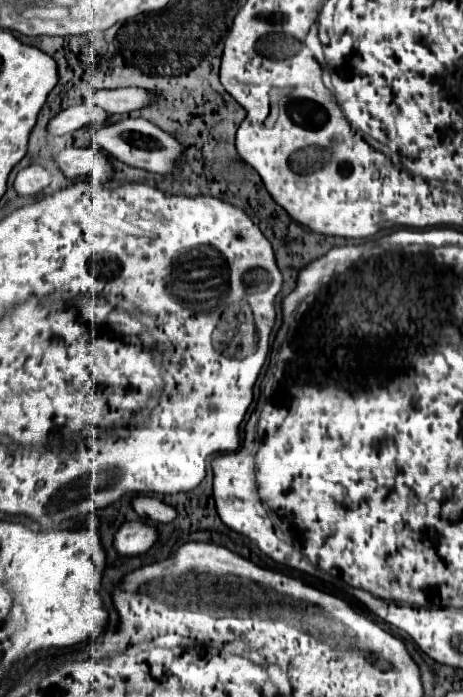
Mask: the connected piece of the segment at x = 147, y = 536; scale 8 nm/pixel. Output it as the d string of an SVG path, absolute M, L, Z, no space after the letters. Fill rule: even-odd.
M140 520L122 524L114 534L114 548L122 556L138 556L150 550L150 546L156 542L156 528L150 524L144 524Z

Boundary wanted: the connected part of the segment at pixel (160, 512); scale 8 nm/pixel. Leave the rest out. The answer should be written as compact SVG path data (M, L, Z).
M138 496L132 500L134 510L138 512L138 516L142 520L152 520L152 522L162 522L168 524L176 518L176 510L164 502L160 502L158 498L150 498L150 496Z

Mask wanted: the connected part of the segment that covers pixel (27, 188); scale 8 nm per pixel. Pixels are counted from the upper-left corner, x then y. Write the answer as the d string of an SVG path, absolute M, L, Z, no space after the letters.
M38 164L22 168L14 180L14 188L20 196L32 196L50 184L50 172Z

